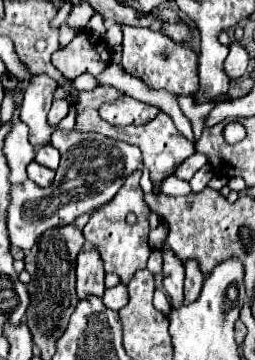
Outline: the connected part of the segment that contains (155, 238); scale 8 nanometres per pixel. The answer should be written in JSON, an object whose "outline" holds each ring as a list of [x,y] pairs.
{"outline":[[[162,226],[150,230],[150,234],[148,234],[148,246],[150,246],[152,250],[158,250],[158,246],[162,244],[162,238],[166,238],[166,234],[168,234],[168,232],[166,232]]]}

